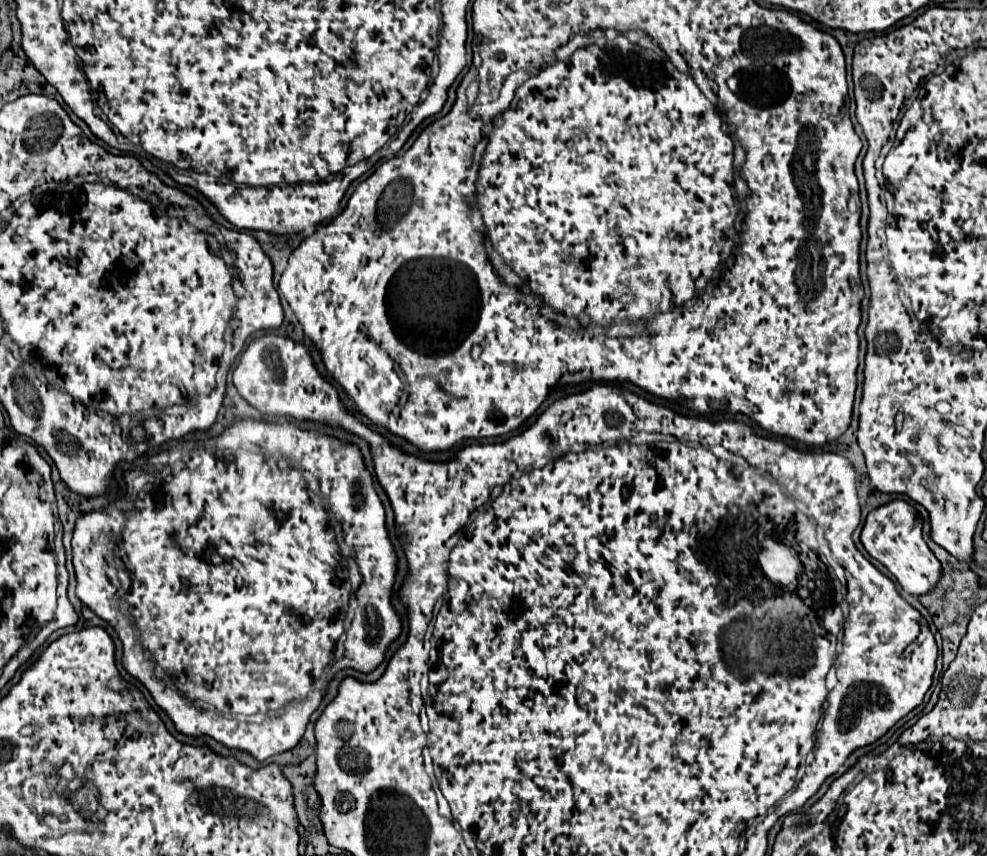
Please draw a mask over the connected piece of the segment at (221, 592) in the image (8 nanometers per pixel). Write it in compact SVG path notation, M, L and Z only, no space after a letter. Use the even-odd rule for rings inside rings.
M235 419L235 421L233 421L233 423L231 423L231 427L229 427L229 429L227 429L227 431L225 431L225 433L221 433L221 435L219 435L219 437L215 437L215 439L209 439L209 441L185 441L185 443L189 443L189 445L181 445L181 447L173 447L173 449L171 449L171 451L169 451L169 453L167 453L167 451L165 451L165 453L163 453L163 455L165 455L165 457L159 457L159 455L155 455L155 461L153 461L153 463L159 463L159 467L151 467L151 465L149 465L149 461L147 461L147 463L145 463L145 467L143 467L143 469L145 469L145 475L147 475L147 479L149 479L149 481L147 481L147 485L145 485L145 487L143 487L143 489L141 489L141 491L137 491L137 493L135 493L135 495L129 495L129 497L125 497L125 499L123 499L123 501L125 501L125 511L127 511L127 513L125 513L125 515L123 515L123 512L122 512L122 511L119 511L119 510L115 510L115 509L113 509L113 511L105 511L105 509L101 509L101 511L99 511L99 510L94 510L94 511L92 511L92 512L91 512L91 513L88 513L88 514L86 514L86 515L84 515L84 516L83 516L83 517L81 517L81 519L79 519L79 521L77 521L77 522L76 522L76 525L75 525L75 529L74 529L74 532L73 532L73 567L75 567L75 577L77 577L77 587L75 587L75 589L77 589L77 591L75 591L75 593L77 593L77 597L79 597L79 599L81 599L81 601L83 601L83 605L87 605L87 607L89 607L89 609L91 609L91 611L93 611L93 613L95 613L95 615L97 615L97 617L101 617L101 619L103 619L103 621L107 621L107 623L109 623L109 625L111 625L111 627L113 627L113 629L115 629L115 633L117 633L117 635L119 635L119 639L121 639L121 643L123 643L123 659L121 659L121 661L123 661L123 667L125 667L125 671L127 671L127 673L129 673L129 675L133 675L133 677L135 677L135 679L137 679L137 681L141 681L141 683L143 683L143 685L145 685L145 687L149 687L149 693L151 693L151 695L153 695L153 699L155 699L155 703L157 703L157 705L159 705L159 707L161 707L161 709L163 709L163 711L165 711L165 713L167 713L167 715L169 715L169 719L171 719L171 721L173 721L173 725L175 725L175 729L177 729L177 731L179 731L179 733L183 733L183 735L189 735L189 737L193 737L193 739L197 739L197 737L201 737L201 735L207 735L207 737L211 737L211 739L215 739L215 741L219 741L219 743L221 743L221 745L225 745L225 747L227 747L227 749L235 749L235 751L245 751L245 753L249 753L249 755L251 755L251 757L255 757L255 759L257 759L257 761L261 761L261 763L263 763L263 761L267 761L267 759L269 759L269 757L273 757L273 755L279 755L279 753L283 753L283 751L289 751L289 749L293 749L293 747L295 747L295 745L297 745L297 743L299 743L299 741L301 741L301 739L303 739L303 733L305 733L305 729L307 729L307 723L309 723L309 719L311 719L311 713L301 713L301 719L297 719L297 717L295 717L295 715L297 715L297 711L299 711L299 709L301 709L301 705L311 705L311 707L309 707L309 709L311 709L311 711L317 711L317 707L319 707L319 703L321 703L321 699L323 699L323 697L325 697L325 693L327 693L327 685L329 685L329 681L331 681L331 679L333 679L333 677L335 677L335 673L337 673L337 671L341 671L341 669L355 669L355 671L361 671L361 673L371 673L371 671L375 671L375 669L377 669L377 667L379 667L379 665L381 665L381 663L383 663L383 659L385 659L385 653L387 653L387 649L389 649L389 645L391 645L391 643L393 643L393 641L395 641L395 639L397 639L397 637L399 637L399 635L401 635L401 615L399 615L399 613L397 613L397 611L395 611L395 607L393 607L393 605L391 605L391 593L393 593L393 585L395 585L395 577L397 577L397 553L395 553L395 547L393 547L393 543L391 543L391 539L389 539L389 533L387 533L387 527L385 527L385 509L383 509L383 503L381 503L381 499L379 499L379 495L377 495L377 491L375 491L375 483L373 483L373 475L371 475L371 473L369 473L369 471L367 471L367 467L365 467L365 461L363 461L363 455L361 455L361 449L359 449L359 447L357 447L357 445L353 445L353 443L345 443L345 441L339 441L339 439L337 439L337 437L333 437L333 439L331 439L331 437L327 437L327 435L319 435L319 431L305 431L305 429L301 429L301 427L295 427L295 425L293 425L293 423L289 423L289 421L283 421L283 423L267 423L267 421L263 421L263 419ZM321 491L323 491L323 493L325 493L325 495L329 495L329 503L331 503L331 505L325 505L325 497L321 497ZM341 535L345 535L345 541L347 541L347 543L349 543L349 545L351 545L351 547L353 547L353 555L355 555L355 559L357 559L357 563L359 563L359 567L361 567L361 573L363 573L363 583L361 583L361 587L359 587L359 588L358 588L358 590L357 590L357 597L359 597L359 607L357 607L357 617L355 617L355 621L353 621L353 625L351 625L351 627L349 627L349 629L347 629L347 633L345 633L345 625L343 625L343 623L341 623L341 621L339 621L339 619L343 619L343 617L345 617L345 607L347 607L347 603L349 603L349 598L350 598L350 595L351 595L351 593L352 593L352 591L353 591L353 590L352 590L352 586L351 586L351 584L350 584L350 583L349 583L349 582L348 582L348 581L344 581L344 583L335 583L335 569L337 569L337 567L339 567L339 557L341 557L341 551L339 551L339 537L341 537ZM115 562L117 562L117 571L119 571L119 581L121 581L121 587L123 587L123 593L121 593L121 595L127 595L127 597L125 597L125 599L131 599L131 605L129 605L129 607L127 607L127 613L129 613L129 617L125 617L125 613L121 613L121 611L119 611L119 603L117 603L117 597L115 597L115 587L113 587L113 585L111 585L111 581L109 581L109 577L107 577L107 565L108 565L108 564L116 564L116 563L115 563ZM133 625L137 625L137 631L139 631L139 637L141 637L141 645L145 645L145 651L143 651L143 649L141 649L141 645L139 645L139 637L137 637L137 631L135 631L135 627L133 627ZM343 633L345 633L345 653L343 653L343 657L341 657L341 661L335 661L335 663L333 663L333 665L329 665L329 663L331 663L331 655L333 655L333 651L335 651L335 645L337 645L337 641L339 641L339 637L341 637L341 635L343 635ZM153 665L157 665L157 667L161 667L161 669L163 669L163 671L165 671L165 675L169 675L169 677L173 677L173 679L175 679L175 687L177 687L177 689L179 689L179 691L177 691L177 689L173 689L173 687L171 687L171 689L167 689L167 687L165 687L165 685L163 685L163 683L161 683L161 681L159 681L159 679L155 679L155 669L153 669ZM281 709L285 709L285 711L283 711L283 713L281 713L281 715L279 715L279 717L267 717L267 719L265 719L265 721L263 721L263 723L259 723L259 725L257 725L257 723L247 723L247 721L237 721L237 719L231 719L231 717L235 717L235 715L245 715L245 717L249 717L249 715L255 715L255 713L265 713L265 715L267 715L267 713L277 713L277 711L281 711Z

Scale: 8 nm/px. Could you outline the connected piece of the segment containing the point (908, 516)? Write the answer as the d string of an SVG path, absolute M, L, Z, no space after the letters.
M901 499L877 507L867 515L861 531L861 543L873 559L883 563L893 573L903 591L911 595L919 597L927 593L941 579L941 563L923 539L923 521L917 517L915 509Z

